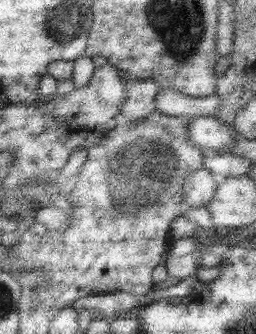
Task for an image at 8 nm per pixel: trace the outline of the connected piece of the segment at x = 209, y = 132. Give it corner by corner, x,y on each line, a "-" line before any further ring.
214,116
188,118
187,131
189,139
203,152
204,157
218,155
238,137
231,125
218,121

